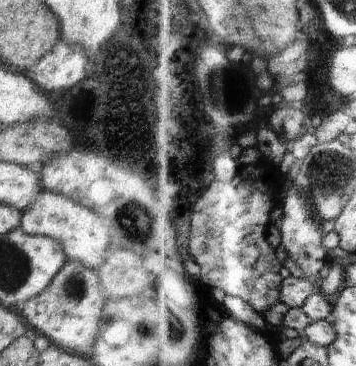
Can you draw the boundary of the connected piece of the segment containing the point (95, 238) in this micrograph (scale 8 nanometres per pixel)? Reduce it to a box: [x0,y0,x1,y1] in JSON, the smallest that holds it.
[20,190,109,270]

